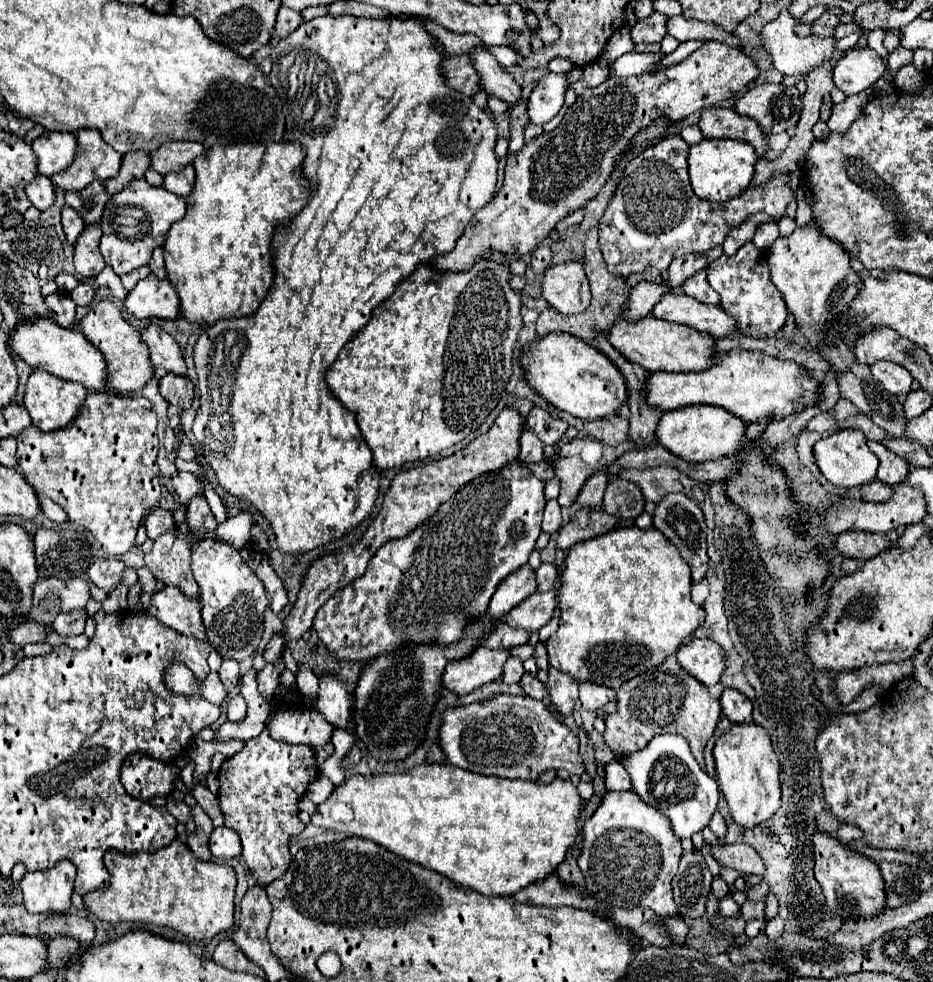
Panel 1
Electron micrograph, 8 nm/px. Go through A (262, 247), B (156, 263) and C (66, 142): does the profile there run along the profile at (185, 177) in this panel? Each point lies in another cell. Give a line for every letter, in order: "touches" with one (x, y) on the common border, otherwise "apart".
A: touches (194, 180)
B: apart
C: apart

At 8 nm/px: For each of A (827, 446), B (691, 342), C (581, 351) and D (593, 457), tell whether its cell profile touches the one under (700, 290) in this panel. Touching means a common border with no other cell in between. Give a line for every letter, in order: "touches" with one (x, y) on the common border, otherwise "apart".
A: apart
B: apart
C: apart
D: apart

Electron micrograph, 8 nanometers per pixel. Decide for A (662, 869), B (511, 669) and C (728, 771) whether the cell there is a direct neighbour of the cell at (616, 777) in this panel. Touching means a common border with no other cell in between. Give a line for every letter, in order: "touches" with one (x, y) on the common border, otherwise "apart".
A: touches (619, 790)
B: apart
C: apart

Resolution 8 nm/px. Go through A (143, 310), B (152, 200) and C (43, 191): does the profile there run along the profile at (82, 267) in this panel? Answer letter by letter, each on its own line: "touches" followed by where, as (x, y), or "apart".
A: apart
B: touches (99, 242)
C: apart

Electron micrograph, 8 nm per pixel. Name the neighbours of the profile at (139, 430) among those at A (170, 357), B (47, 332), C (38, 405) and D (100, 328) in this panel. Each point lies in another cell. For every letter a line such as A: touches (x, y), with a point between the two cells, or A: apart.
A: apart
B: touches (97, 391)
C: touches (64, 427)
D: touches (120, 394)

